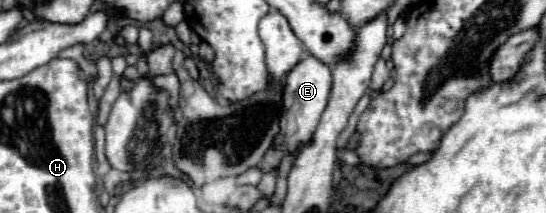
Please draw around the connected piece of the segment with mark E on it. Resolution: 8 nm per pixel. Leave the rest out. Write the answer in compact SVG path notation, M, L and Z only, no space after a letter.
M306 55L304 59L300 59L300 63L286 75L284 115L280 117L280 135L276 135L276 143L268 151L268 155L264 155L260 163L262 171L278 169L280 159L288 151L294 151L300 143L308 143L308 139L312 139L312 133L320 121L320 115L328 105L330 91L332 91L332 67L316 59L314 55Z

